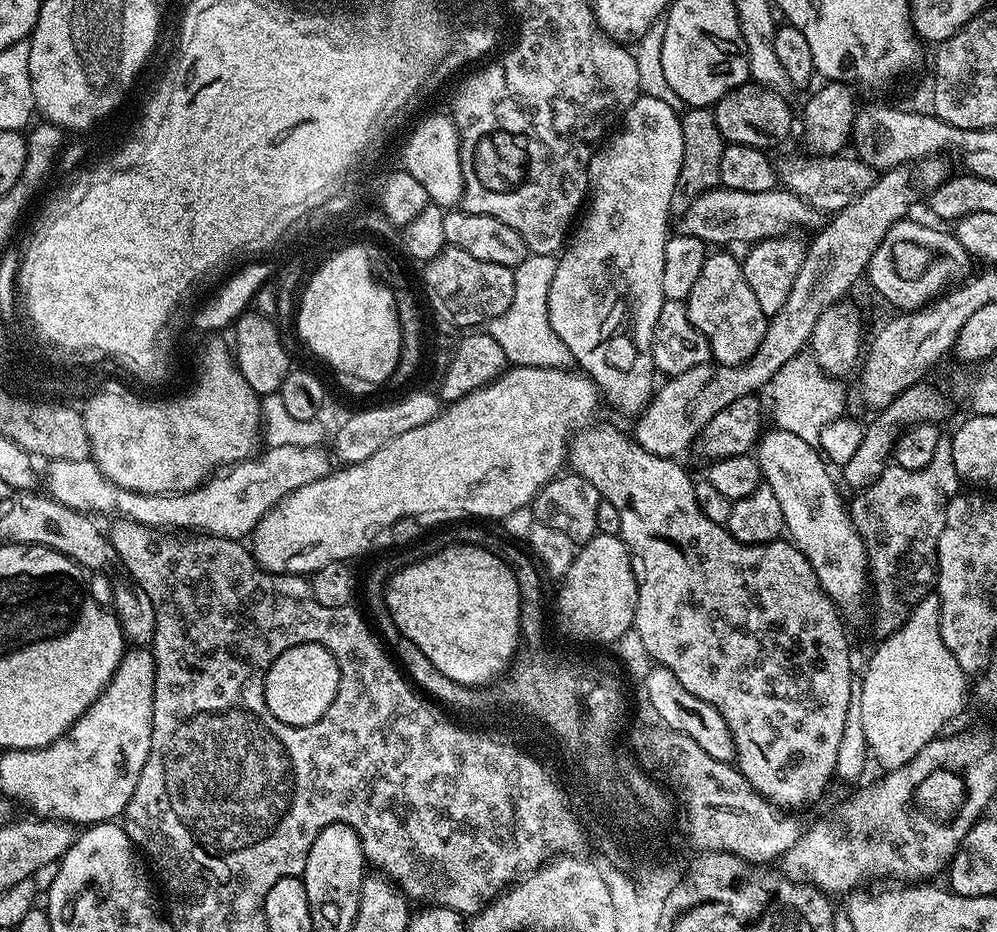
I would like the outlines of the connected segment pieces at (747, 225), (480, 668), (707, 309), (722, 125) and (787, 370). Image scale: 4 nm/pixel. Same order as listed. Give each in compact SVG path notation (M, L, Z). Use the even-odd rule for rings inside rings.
M717 186L707 192L701 192L699 197L691 201L678 222L679 235L693 236L708 246L751 246L757 240L769 240L771 236L783 236L800 230L796 228L819 229L822 216L802 197L779 187L774 187L769 192L747 192Z
M476 542L444 548L437 556L428 556L394 571L387 583L386 603L400 635L410 638L446 678L459 684L477 686L499 681L507 673L521 643L518 582L506 562Z
M709 251L702 274L698 274L698 282L694 282L686 303L688 317L710 342L712 360L716 364L742 364L758 350L768 330L769 317L758 306L758 298L754 298L754 290L750 290L744 277L741 261L728 252L731 251Z
M745 82L741 84L740 87L727 92L727 94L714 105L718 130L722 134L722 138L728 144L746 144L765 150L771 149L771 144L782 143L792 132L792 108L784 101L784 95L785 93L783 91L767 88L755 82Z
M801 352L788 362L769 381L766 394L772 398L770 412L774 414L775 427L795 434L807 444L819 445L822 430L846 412L847 387L837 377L821 370L812 355Z

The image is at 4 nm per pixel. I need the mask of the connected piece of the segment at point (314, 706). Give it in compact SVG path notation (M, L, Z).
M300 643L275 659L264 677L264 697L270 712L284 725L304 728L317 724L328 715L337 697L341 671L337 659L320 643Z

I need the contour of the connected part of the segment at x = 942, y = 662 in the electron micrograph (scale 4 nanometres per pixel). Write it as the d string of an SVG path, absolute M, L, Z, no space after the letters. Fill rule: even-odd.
M935 594L922 597L912 608L908 621L891 636L883 637L879 643L876 653L868 660L868 669L864 672L864 681L861 684L859 681L858 691L861 694L861 720L867 751L873 761L876 759L881 764L881 769L891 770L909 764L963 710L966 674L942 640L940 598Z

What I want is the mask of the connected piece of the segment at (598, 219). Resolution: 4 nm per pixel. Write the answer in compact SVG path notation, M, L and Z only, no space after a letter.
M641 94L625 110L618 127L592 154L588 167L590 199L583 213L584 221L582 216L566 247L559 253L554 278L550 282L548 321L554 334L566 342L573 361L594 381L601 393L609 395L617 410L630 418L636 418L644 411L654 393L652 376L656 364L652 361L652 339L656 319L665 302L662 274L664 251L670 235L668 218L684 161L681 119L681 113L676 113L660 96Z

